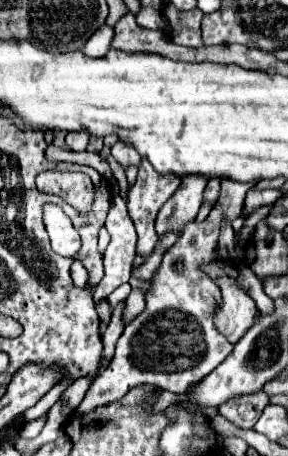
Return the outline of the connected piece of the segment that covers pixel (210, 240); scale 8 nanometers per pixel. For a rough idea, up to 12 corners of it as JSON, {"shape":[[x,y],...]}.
{"shape":[[256,181],[220,205],[164,253],[146,309],[78,411],[152,383],[182,395],[232,351],[218,285],[198,267]]}

